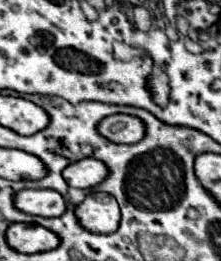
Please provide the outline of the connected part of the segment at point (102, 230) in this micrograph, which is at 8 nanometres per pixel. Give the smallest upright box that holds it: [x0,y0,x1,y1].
[75,192,121,234]

